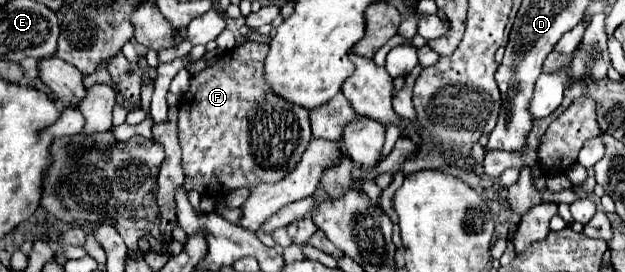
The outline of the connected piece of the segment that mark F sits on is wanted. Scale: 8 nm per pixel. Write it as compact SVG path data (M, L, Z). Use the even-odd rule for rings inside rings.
M247 42L247 44L239 46L239 48L233 48L233 50L225 52L223 58L221 58L215 66L203 70L203 72L199 72L199 74L195 74L195 76L191 78L189 90L183 94L183 98L181 98L181 108L179 108L179 144L181 144L181 150L183 150L183 160L181 160L183 172L185 172L185 182L183 182L183 186L185 186L187 192L197 190L201 196L205 196L205 194L215 194L215 192L219 192L219 190L231 192L233 188L249 188L249 190L253 190L253 188L255 188L257 184L261 184L261 182L275 184L275 182L279 182L289 170L293 170L293 166L299 162L301 154L305 152L305 148L307 148L307 144L309 144L309 140L311 140L309 110L305 110L303 106L293 106L293 102L285 102L283 98L277 98L277 94L271 94L269 86L265 86L263 62L265 62L265 58L267 58L267 52L269 52L269 46L267 46L267 44Z

